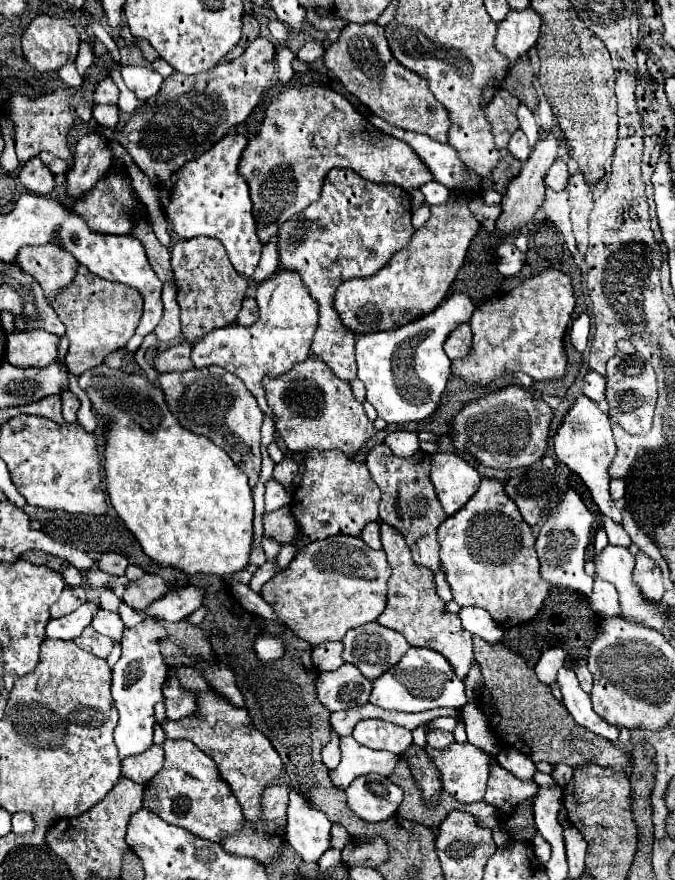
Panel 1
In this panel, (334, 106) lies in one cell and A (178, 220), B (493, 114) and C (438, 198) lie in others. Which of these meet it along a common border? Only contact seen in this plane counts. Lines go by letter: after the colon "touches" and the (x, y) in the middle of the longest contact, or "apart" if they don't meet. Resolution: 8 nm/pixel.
A: touches (248, 193)
B: apart
C: touches (426, 183)

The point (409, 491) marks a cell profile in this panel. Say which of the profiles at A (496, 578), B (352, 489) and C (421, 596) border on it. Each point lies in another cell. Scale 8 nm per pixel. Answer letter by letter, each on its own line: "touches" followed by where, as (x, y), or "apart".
A: touches (438, 542)
B: touches (378, 489)
C: touches (407, 545)

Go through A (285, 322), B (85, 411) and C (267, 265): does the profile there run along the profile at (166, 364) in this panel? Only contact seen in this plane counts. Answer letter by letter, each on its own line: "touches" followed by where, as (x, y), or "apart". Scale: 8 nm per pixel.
A: touches (190, 357)
B: apart
C: apart

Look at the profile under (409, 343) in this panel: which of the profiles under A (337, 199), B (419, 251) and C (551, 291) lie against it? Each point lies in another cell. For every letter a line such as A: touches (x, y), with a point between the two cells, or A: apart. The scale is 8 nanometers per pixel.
A: touches (353, 350)
B: touches (397, 327)
C: touches (472, 313)

